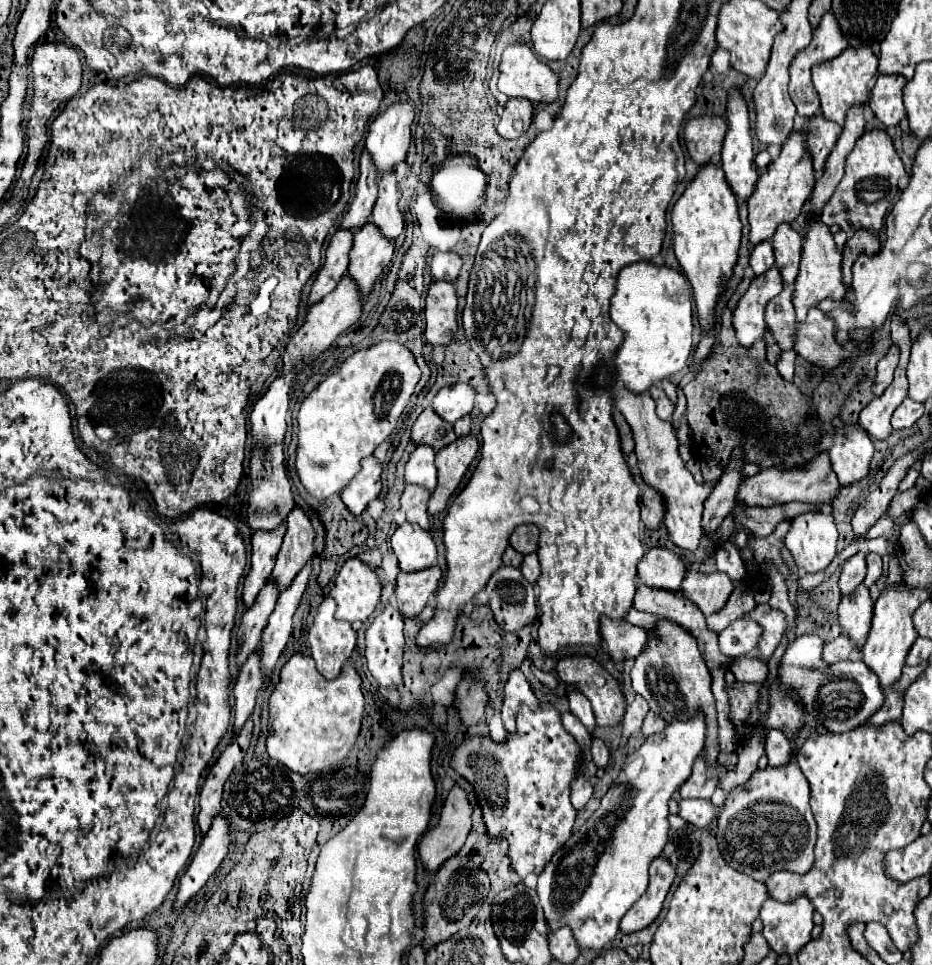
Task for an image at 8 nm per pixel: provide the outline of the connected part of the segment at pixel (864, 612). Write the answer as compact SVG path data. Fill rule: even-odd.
M861 583L839 603L839 625L843 633L849 633L849 637L857 641L857 651L861 651L861 645L865 643L871 617L873 617L873 599L869 589Z

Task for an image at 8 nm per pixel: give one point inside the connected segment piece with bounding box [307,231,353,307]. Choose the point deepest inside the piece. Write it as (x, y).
(333, 269)

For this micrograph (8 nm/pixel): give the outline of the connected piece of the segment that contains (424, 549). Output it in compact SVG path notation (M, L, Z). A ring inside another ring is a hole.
M405 521L397 527L391 537L391 547L399 559L401 571L405 573L437 565L437 547L433 537L413 523Z

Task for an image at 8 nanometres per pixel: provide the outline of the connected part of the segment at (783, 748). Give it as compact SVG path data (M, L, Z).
M769 731L765 741L765 753L771 767L785 767L793 759L793 745L781 731Z

